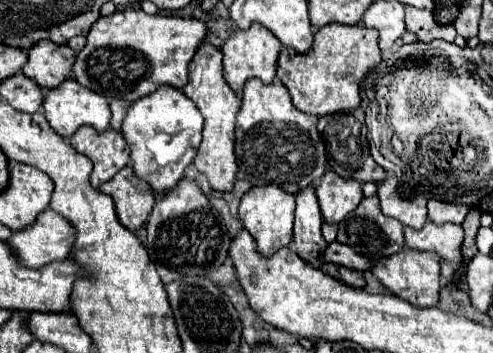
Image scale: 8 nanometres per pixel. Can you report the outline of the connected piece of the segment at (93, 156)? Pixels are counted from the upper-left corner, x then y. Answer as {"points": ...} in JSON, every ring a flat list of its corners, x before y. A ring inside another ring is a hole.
{"points":[[80,127,70,139,70,145,92,161,94,171,90,185,94,189,98,189,104,181,110,181,130,161,128,143,112,129,106,133,96,133,90,127]]}

